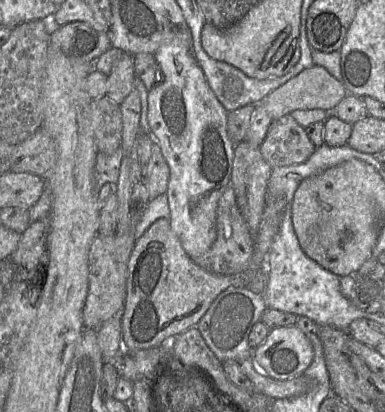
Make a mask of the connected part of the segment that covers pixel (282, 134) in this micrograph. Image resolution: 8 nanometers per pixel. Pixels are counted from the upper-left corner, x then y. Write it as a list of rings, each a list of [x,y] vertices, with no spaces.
[[[287,114],[272,121],[260,151],[269,165],[275,168],[304,163],[316,148],[305,128]]]

